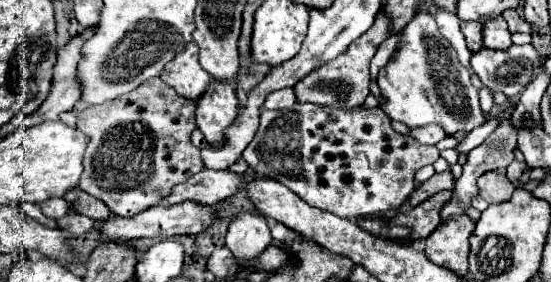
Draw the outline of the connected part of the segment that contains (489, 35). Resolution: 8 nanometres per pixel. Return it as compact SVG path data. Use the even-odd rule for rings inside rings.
M495 17L489 23L485 23L483 29L483 43L489 49L507 49L511 47L511 33L507 29L507 21L503 17Z

